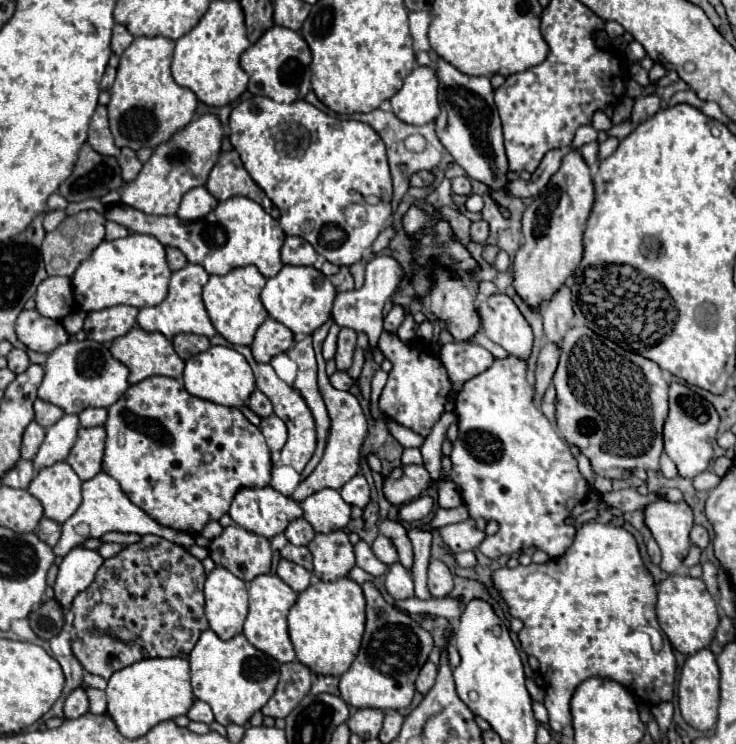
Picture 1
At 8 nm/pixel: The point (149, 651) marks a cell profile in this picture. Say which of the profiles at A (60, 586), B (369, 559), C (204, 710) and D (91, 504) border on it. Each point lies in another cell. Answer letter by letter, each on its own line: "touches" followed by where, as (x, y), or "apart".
A: touches (89, 585)
B: apart
C: apart
D: touches (165, 538)

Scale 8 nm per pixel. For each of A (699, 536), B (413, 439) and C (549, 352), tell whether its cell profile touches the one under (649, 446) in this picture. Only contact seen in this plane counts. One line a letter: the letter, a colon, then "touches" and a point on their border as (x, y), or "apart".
A: apart
B: apart
C: touches (556, 366)

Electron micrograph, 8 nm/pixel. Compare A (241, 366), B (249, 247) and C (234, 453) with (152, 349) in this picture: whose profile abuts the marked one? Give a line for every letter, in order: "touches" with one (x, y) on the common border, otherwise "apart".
A: touches (183, 371)
B: apart
C: touches (156, 375)

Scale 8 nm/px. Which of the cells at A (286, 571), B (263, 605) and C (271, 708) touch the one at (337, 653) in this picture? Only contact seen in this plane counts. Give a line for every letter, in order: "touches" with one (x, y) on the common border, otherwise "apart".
A: touches (305, 588)
B: touches (287, 628)
C: touches (305, 666)

